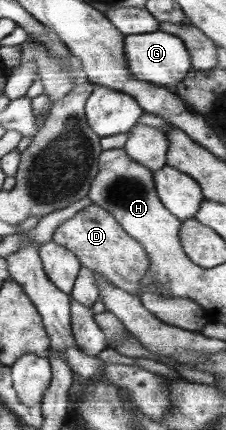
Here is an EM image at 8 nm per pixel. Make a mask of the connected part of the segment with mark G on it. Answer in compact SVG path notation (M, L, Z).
M162 29L151 33L124 36L123 56L125 56L130 74L133 74L135 79L168 88L172 88L185 79L187 72L193 68L190 53L186 49L186 42Z

